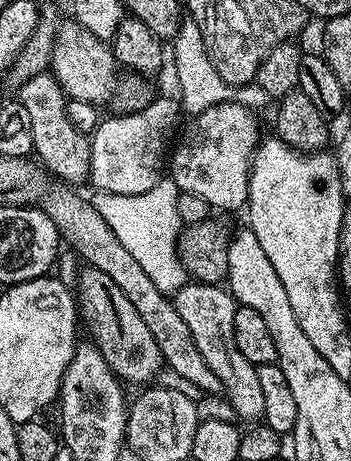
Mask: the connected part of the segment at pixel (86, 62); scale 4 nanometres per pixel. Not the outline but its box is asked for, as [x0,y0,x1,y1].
[51,22,119,106]

